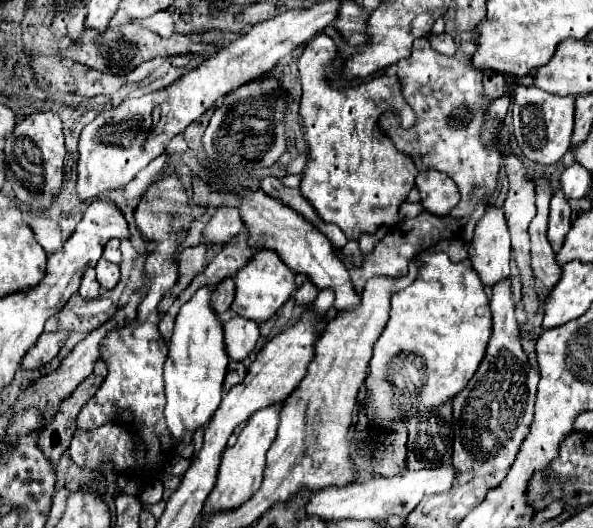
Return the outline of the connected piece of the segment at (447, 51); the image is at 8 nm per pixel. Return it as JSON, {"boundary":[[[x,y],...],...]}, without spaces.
{"boundary":[[[441,33],[441,35],[431,35],[431,45],[435,51],[447,55],[447,57],[453,57],[457,53],[457,43],[447,35],[447,33]]]}

